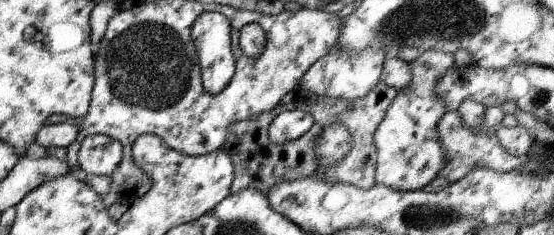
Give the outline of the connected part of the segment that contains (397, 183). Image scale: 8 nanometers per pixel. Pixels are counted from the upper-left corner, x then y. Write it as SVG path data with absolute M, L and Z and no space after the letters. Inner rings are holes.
M422 50L421 56L409 63L412 84L404 91L397 91L388 113L374 134L378 161L376 182L396 191L416 191L433 182L448 160L438 134L439 119L446 113L446 106L437 92L438 80L457 64L454 54L436 50Z

